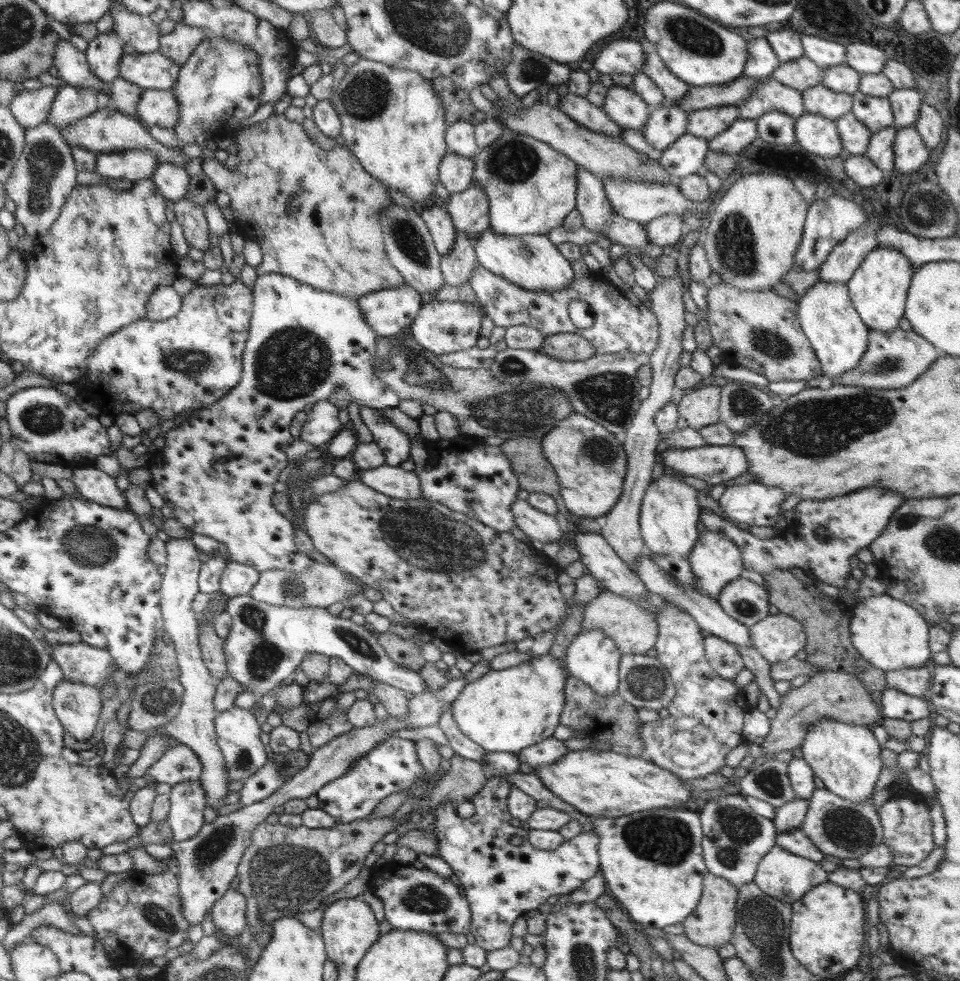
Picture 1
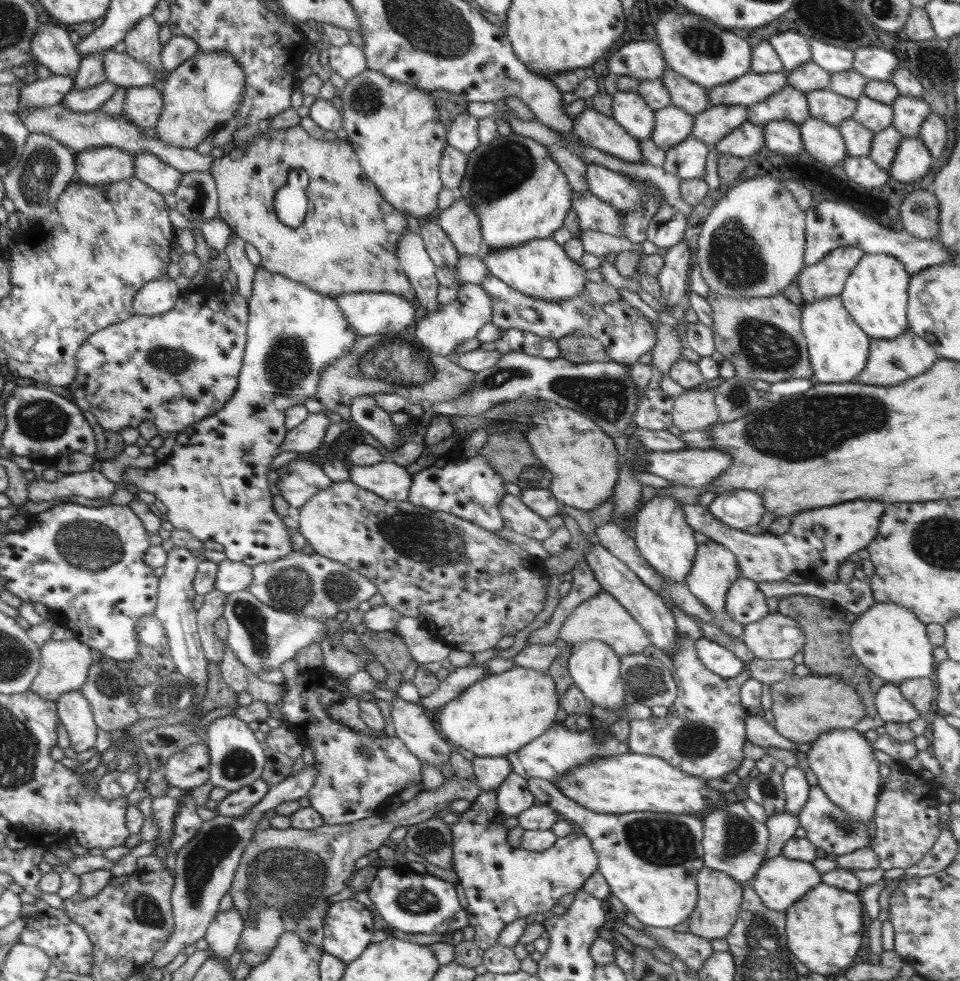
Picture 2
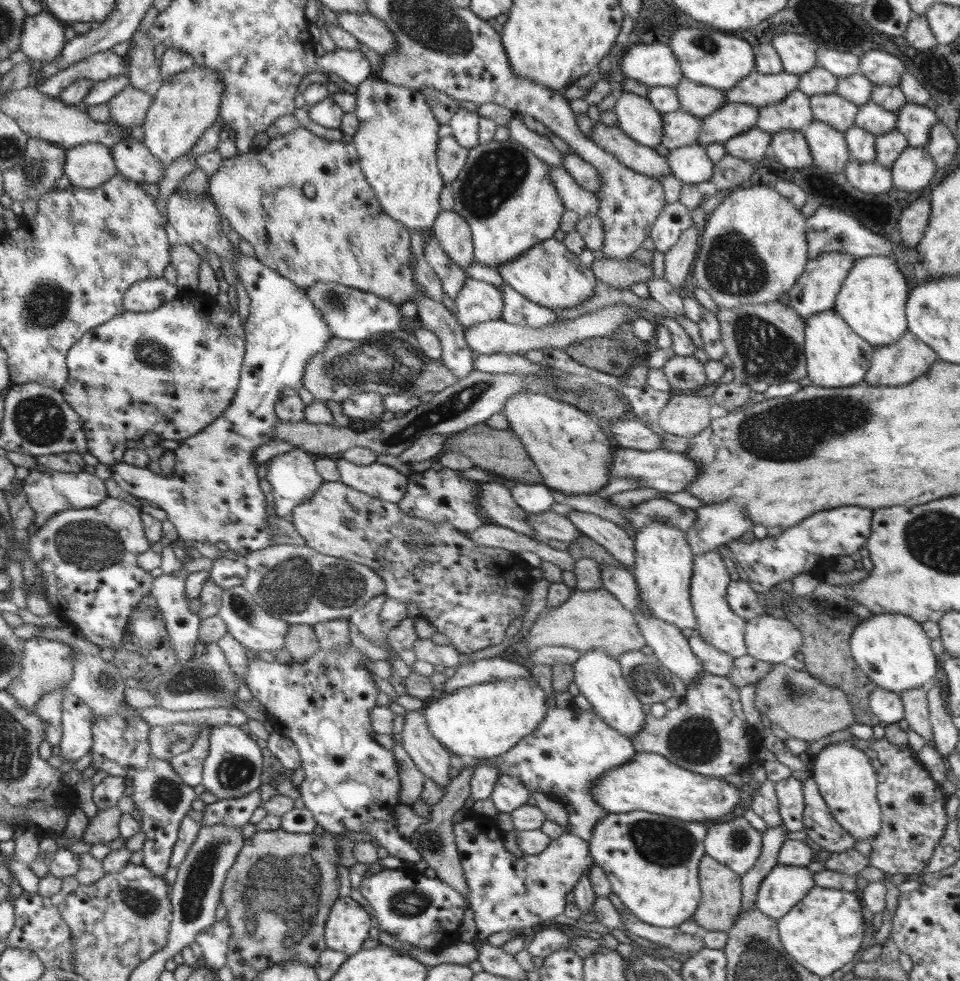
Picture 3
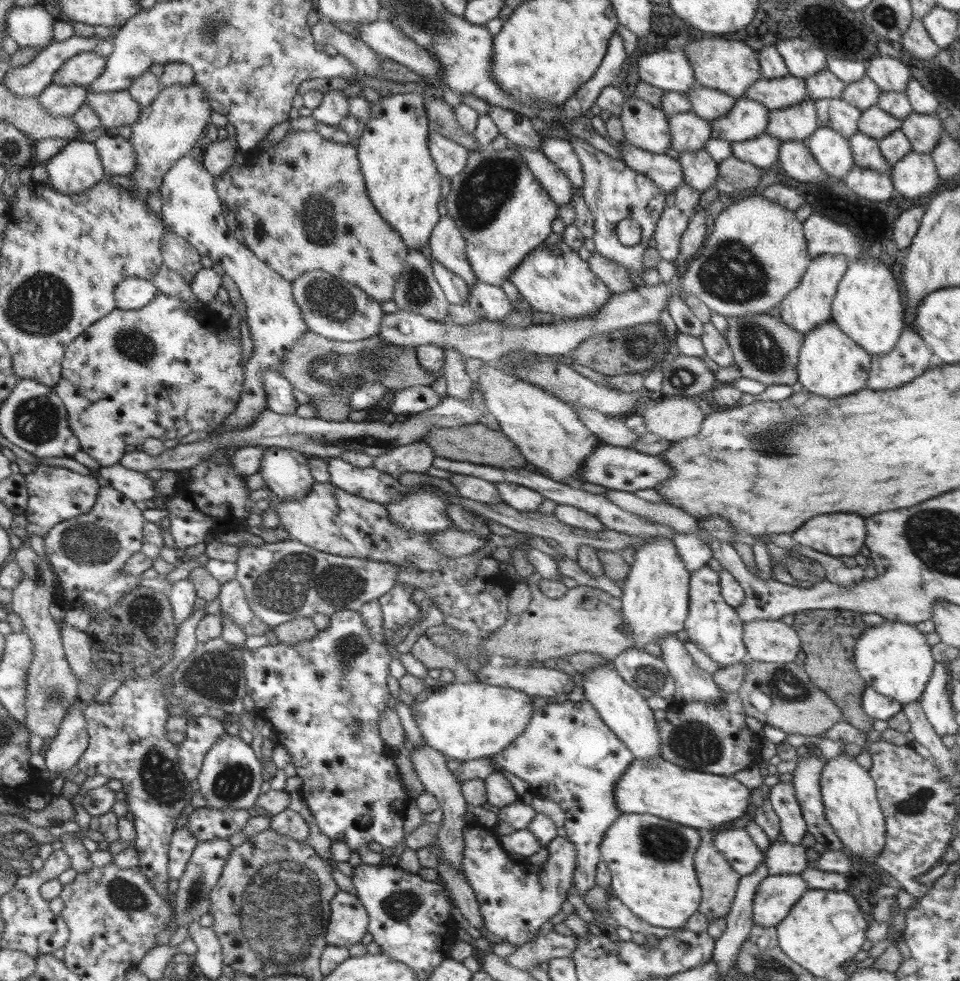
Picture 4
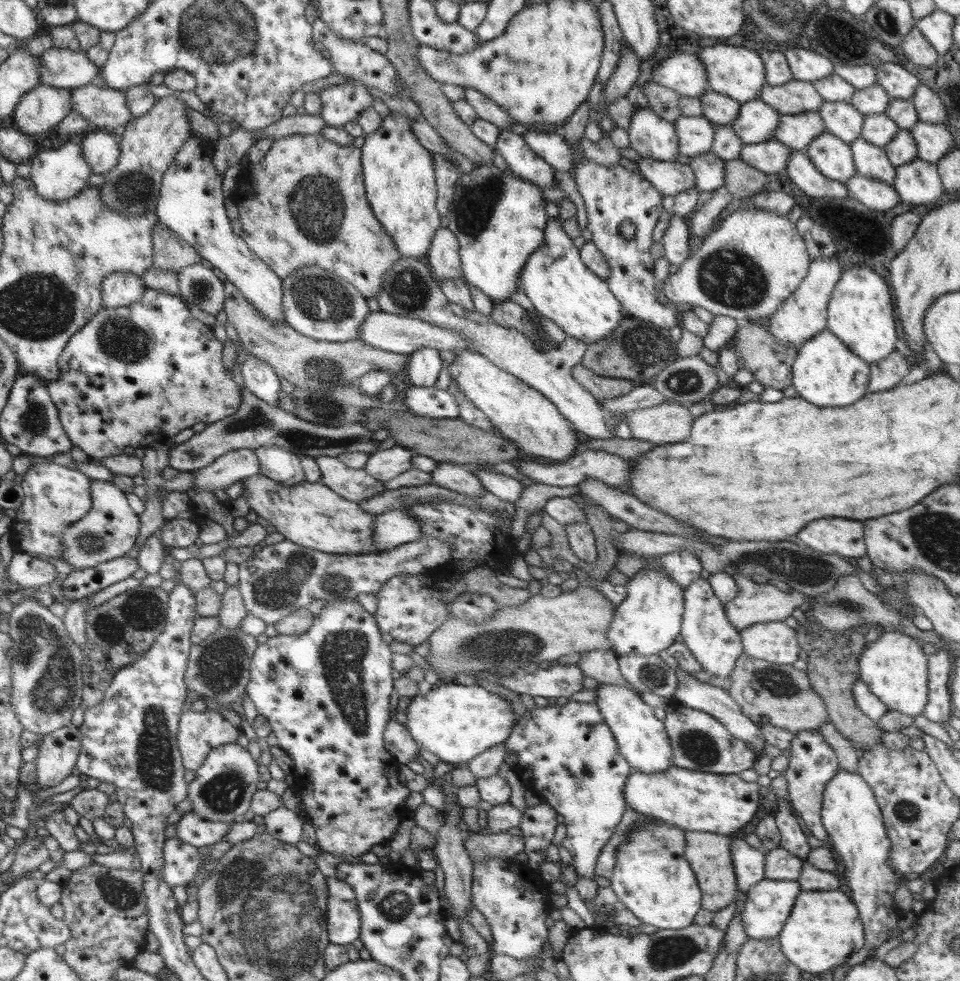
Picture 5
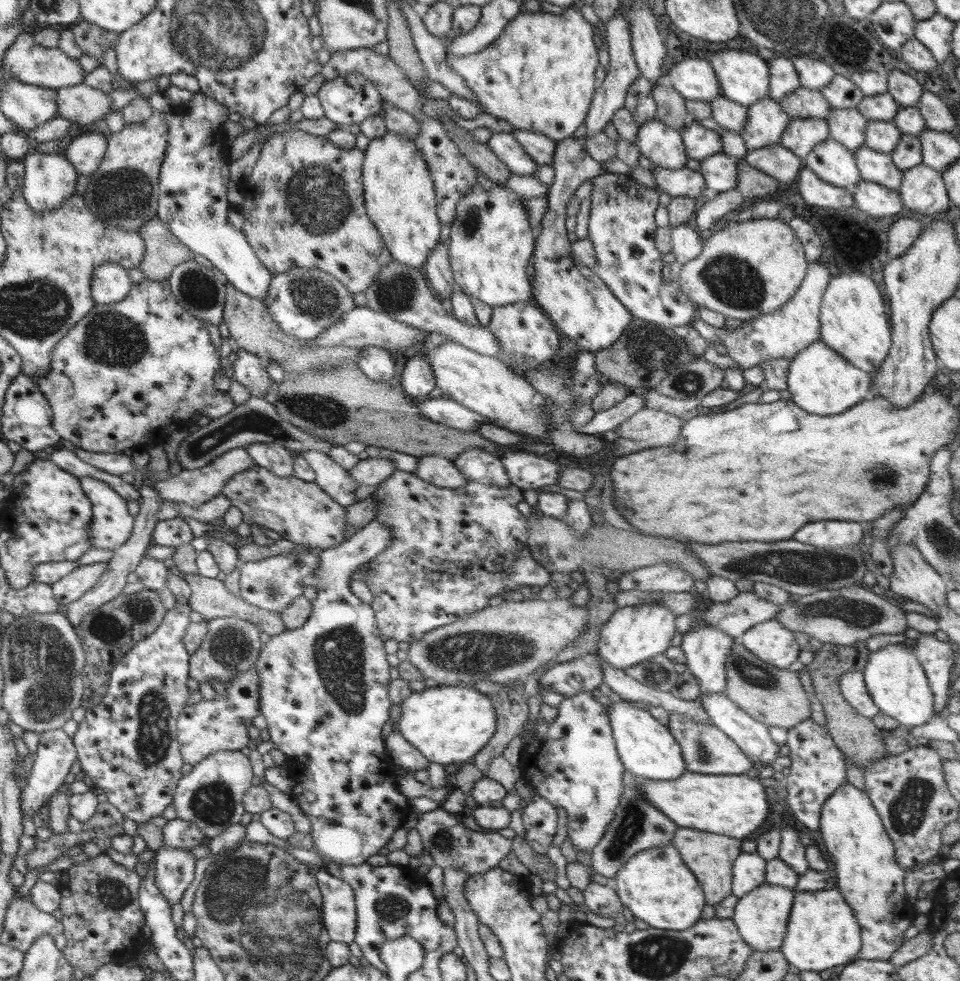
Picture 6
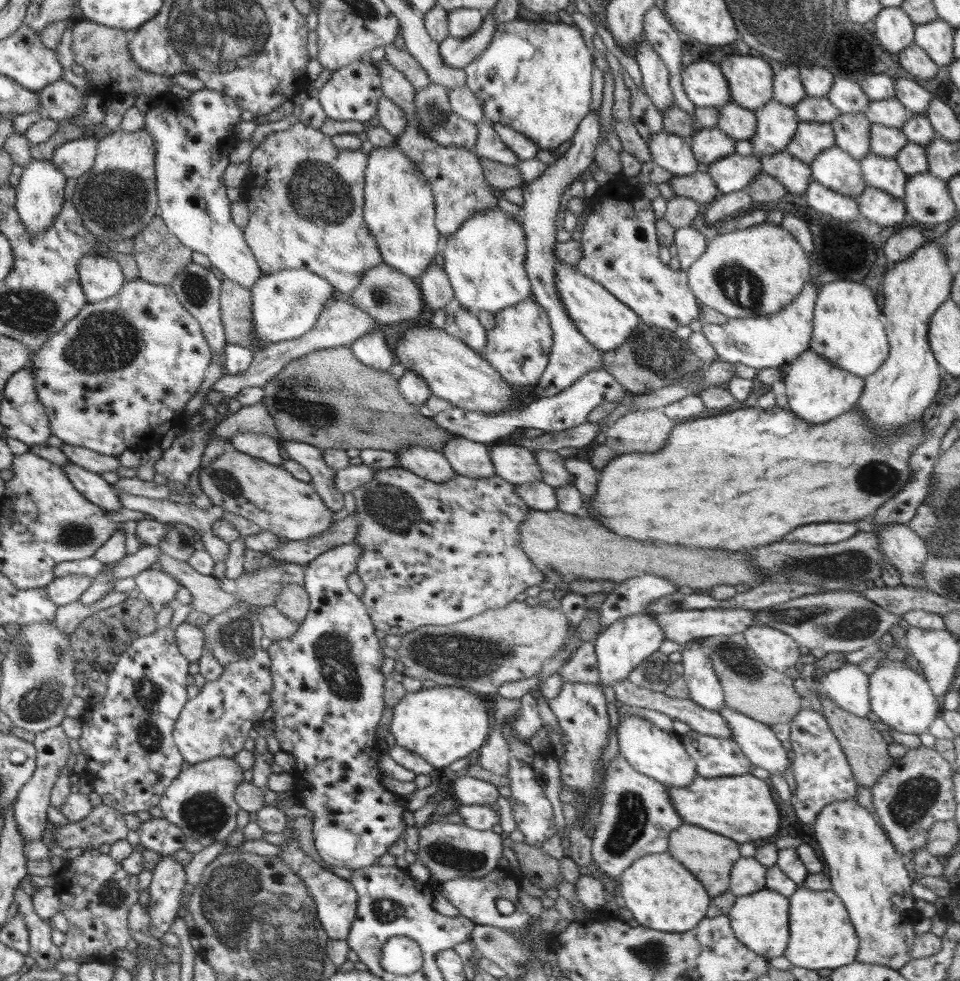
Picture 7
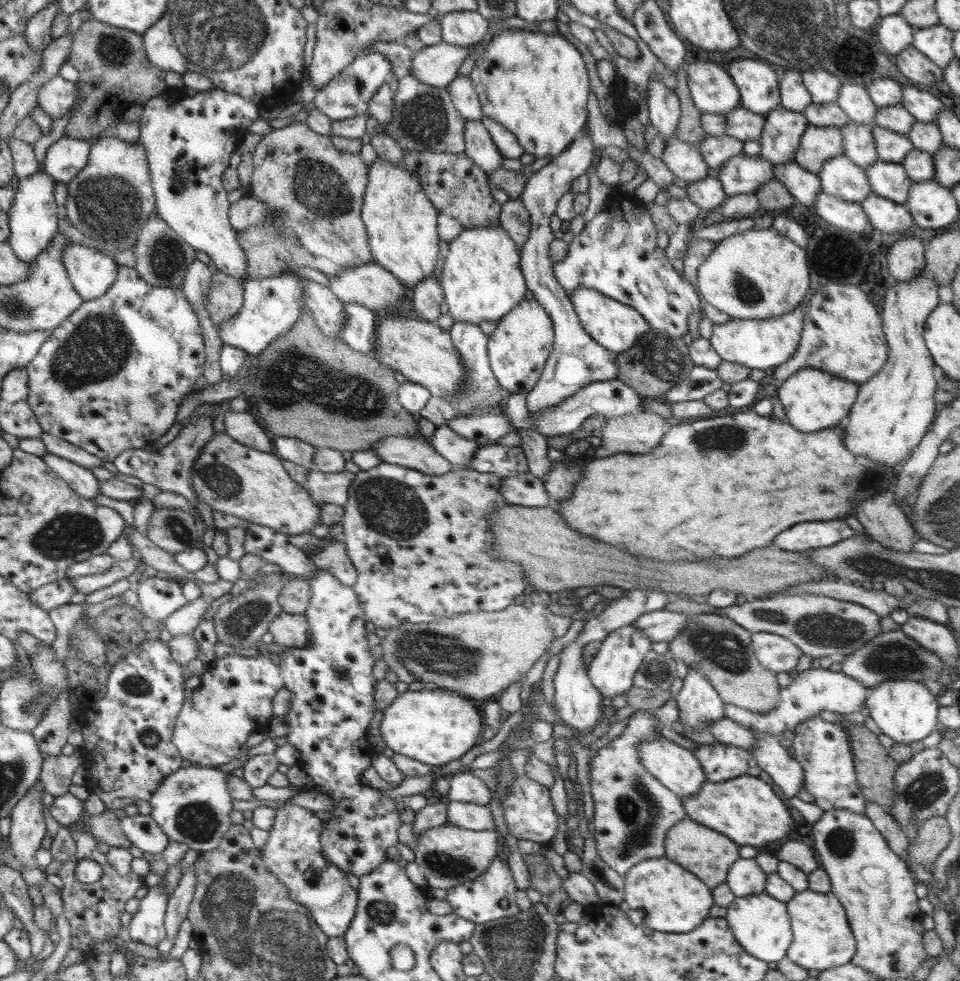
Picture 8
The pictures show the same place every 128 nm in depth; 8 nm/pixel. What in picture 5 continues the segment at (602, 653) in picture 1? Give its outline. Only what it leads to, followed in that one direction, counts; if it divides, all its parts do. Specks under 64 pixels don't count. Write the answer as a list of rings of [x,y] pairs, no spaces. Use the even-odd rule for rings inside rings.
[[[601,684],[596,691],[596,706],[600,709],[605,723],[610,727],[618,748],[633,769],[641,773],[664,772],[673,764],[672,749],[665,726],[655,715],[653,708],[642,701],[641,692],[625,686]]]

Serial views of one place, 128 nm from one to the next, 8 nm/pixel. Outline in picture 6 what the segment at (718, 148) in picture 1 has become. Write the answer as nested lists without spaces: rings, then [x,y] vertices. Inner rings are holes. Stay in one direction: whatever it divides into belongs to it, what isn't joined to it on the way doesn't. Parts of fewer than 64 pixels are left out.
[[[780,143],[749,150],[745,162],[785,184],[797,183],[798,171],[805,165],[803,159]]]

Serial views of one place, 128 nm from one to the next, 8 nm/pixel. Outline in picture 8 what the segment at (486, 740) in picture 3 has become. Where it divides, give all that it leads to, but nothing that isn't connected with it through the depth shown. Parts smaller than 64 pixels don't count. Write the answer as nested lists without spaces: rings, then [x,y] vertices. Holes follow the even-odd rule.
[[[446,689],[401,692],[384,710],[380,736],[392,752],[442,767],[460,759],[481,738],[484,723],[470,698]]]

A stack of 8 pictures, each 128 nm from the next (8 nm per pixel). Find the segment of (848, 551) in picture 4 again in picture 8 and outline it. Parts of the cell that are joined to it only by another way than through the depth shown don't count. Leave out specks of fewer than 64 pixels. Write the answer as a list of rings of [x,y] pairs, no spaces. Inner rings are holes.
[[[845,520],[802,522],[778,534],[772,546],[786,552],[805,553],[808,550],[833,546],[836,542],[855,536],[856,533]]]

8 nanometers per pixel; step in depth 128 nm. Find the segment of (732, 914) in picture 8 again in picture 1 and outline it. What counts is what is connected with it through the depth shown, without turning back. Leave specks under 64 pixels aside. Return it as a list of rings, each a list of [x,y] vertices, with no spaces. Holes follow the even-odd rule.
[[[774,844],[759,862],[753,881],[768,896],[777,898],[783,903],[792,904],[795,900],[802,898],[810,889],[813,889],[814,886],[828,881],[828,873],[822,869],[820,863],[792,854],[781,846]]]

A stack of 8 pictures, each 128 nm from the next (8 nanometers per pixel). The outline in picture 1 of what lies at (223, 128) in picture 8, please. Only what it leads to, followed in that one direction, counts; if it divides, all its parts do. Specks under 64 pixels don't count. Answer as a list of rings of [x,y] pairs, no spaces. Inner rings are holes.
[[[266,273],[257,277],[255,284],[251,288],[253,292],[253,307],[250,316],[249,333],[245,342],[244,354],[242,359],[242,374],[238,384],[230,389],[222,398],[219,398],[214,404],[206,408],[195,410],[192,415],[172,427],[164,434],[164,447],[158,464],[149,468],[151,471],[152,486],[158,491],[158,494],[164,498],[166,505],[173,510],[172,520],[176,520],[187,528],[192,534],[204,534],[226,546],[230,554],[230,561],[238,562],[244,565],[252,566],[255,570],[262,573],[266,570],[286,570],[294,574],[304,573],[312,559],[306,554],[298,552],[295,543],[295,528],[292,520],[276,511],[272,505],[271,498],[274,495],[272,486],[278,479],[278,474],[286,468],[287,456],[285,449],[293,443],[295,437],[291,435],[290,425],[292,419],[298,412],[308,408],[315,402],[326,400],[339,386],[344,386],[348,394],[352,397],[354,404],[360,407],[370,407],[374,409],[391,409],[398,406],[399,396],[385,385],[374,374],[374,357],[376,356],[376,337],[377,334],[368,326],[360,308],[357,299],[341,294],[318,290],[296,280],[295,278],[284,276],[278,273]]]

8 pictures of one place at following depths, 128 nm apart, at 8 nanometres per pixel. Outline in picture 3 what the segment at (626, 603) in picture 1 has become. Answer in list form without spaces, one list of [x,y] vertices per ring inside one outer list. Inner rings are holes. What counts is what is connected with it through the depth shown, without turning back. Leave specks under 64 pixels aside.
[[[604,588],[573,590],[570,598],[556,609],[549,610],[546,607],[524,638],[528,642],[525,643],[528,654],[546,646],[564,646],[578,650],[581,654],[588,650],[602,650],[616,661],[624,652],[640,651],[645,646],[643,634],[633,614]]]

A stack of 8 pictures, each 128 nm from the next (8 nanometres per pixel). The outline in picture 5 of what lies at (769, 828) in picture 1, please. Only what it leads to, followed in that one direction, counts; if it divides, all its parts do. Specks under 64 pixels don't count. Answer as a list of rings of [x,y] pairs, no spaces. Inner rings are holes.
[[[734,837],[731,859],[737,878],[738,891],[747,893],[765,876],[765,853],[750,846],[744,839]]]

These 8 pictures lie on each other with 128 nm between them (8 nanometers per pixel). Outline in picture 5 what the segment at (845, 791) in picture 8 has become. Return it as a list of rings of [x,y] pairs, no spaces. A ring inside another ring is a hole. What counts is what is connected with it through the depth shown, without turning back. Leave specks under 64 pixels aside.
[[[802,730],[795,734],[789,748],[791,756],[785,762],[783,775],[788,781],[789,803],[795,808],[797,814],[804,820],[808,830],[814,838],[828,842],[829,836],[821,819],[822,800],[824,798],[824,787],[826,783],[840,769],[839,762],[832,747],[825,738],[816,730]]]

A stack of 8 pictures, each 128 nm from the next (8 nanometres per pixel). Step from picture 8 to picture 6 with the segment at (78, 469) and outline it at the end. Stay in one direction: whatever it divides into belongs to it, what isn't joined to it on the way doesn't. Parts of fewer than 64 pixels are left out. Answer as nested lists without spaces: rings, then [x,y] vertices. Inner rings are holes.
[[[80,476],[79,481],[92,505],[92,547],[116,551],[128,541],[133,530],[135,518],[128,513],[127,500],[97,478]]]

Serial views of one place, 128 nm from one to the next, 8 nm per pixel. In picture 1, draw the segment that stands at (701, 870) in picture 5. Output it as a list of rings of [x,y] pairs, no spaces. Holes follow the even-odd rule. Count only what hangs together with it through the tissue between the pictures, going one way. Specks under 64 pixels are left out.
[[[706,873],[703,891],[692,914],[683,922],[684,933],[692,942],[702,946],[718,947],[731,942],[735,929],[738,887],[724,878]]]

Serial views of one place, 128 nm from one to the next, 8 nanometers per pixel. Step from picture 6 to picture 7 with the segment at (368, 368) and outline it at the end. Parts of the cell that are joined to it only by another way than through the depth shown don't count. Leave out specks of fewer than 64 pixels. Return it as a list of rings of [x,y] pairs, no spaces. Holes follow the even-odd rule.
[[[380,328],[365,334],[350,346],[354,356],[366,366],[378,370],[390,370],[394,363],[394,354],[384,339]]]

